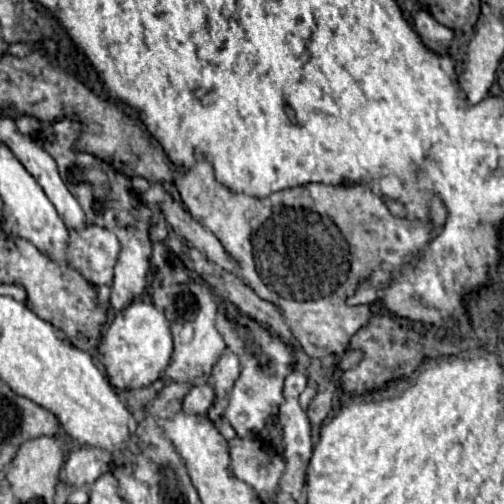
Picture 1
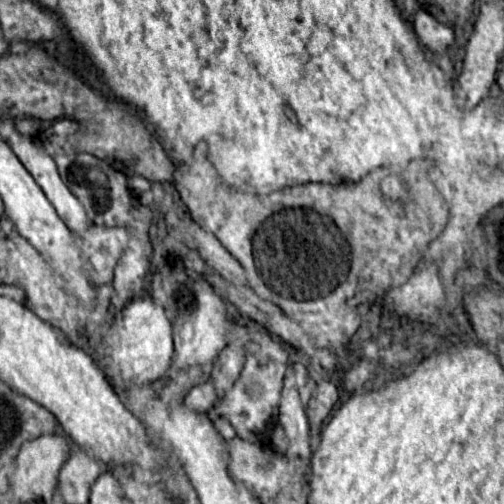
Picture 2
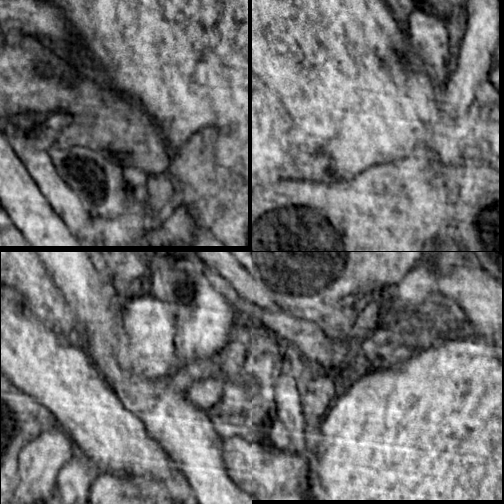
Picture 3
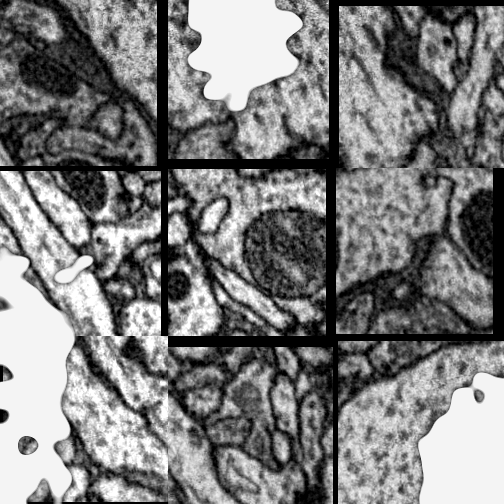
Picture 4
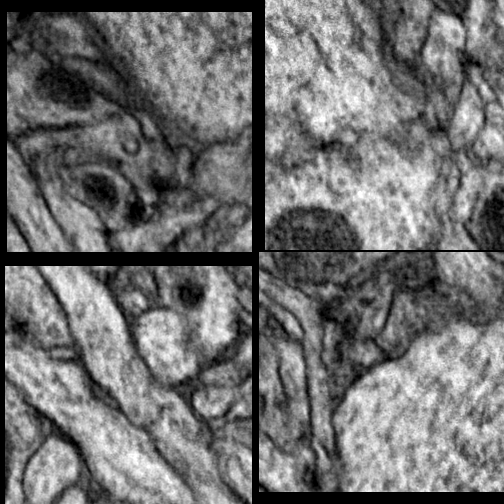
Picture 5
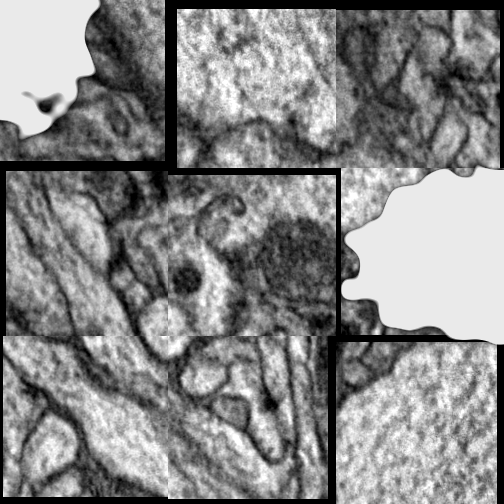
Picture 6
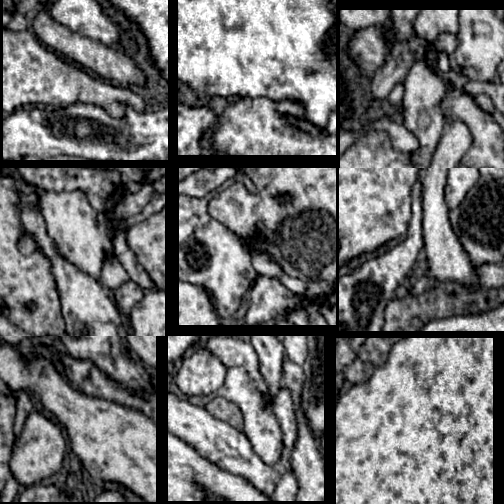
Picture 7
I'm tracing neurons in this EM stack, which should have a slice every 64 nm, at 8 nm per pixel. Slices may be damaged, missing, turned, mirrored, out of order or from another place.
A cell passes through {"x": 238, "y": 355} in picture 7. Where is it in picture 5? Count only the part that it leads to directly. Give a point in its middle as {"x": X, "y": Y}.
{"x": 231, "y": 374}

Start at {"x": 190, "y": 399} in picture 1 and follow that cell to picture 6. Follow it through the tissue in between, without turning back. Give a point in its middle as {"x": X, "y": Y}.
{"x": 200, "y": 379}

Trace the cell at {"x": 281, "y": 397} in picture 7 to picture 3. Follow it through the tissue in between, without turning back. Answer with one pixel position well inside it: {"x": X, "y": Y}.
{"x": 278, "y": 435}

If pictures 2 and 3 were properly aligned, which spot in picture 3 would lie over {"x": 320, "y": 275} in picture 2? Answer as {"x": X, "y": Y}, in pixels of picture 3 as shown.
{"x": 317, "y": 271}

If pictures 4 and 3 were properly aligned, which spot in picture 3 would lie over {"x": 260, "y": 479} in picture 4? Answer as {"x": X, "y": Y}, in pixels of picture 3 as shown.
{"x": 261, "y": 465}

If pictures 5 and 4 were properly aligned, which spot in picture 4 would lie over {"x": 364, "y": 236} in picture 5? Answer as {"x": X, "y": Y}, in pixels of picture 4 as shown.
{"x": 340, "y": 236}

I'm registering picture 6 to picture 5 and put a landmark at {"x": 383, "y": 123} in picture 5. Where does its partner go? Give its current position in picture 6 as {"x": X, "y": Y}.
{"x": 367, "y": 135}

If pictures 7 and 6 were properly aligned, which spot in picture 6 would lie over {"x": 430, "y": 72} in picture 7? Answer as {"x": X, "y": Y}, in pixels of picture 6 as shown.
{"x": 423, "y": 72}

